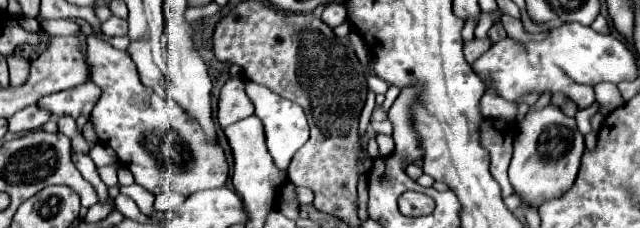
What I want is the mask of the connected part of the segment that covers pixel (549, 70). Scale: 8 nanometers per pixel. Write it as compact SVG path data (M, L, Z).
M505 37L499 43L495 43L485 55L481 55L473 65L473 71L481 77L481 81L485 83L485 89L495 89L495 93L507 101L515 101L519 99L523 93L527 91L563 91L571 101L575 101L579 105L579 109L589 107L595 101L595 93L593 87L589 85L581 85L581 83L573 83L573 79L569 79L565 75L565 71L561 71L559 67L555 67L553 63L537 63L525 49L525 45Z

